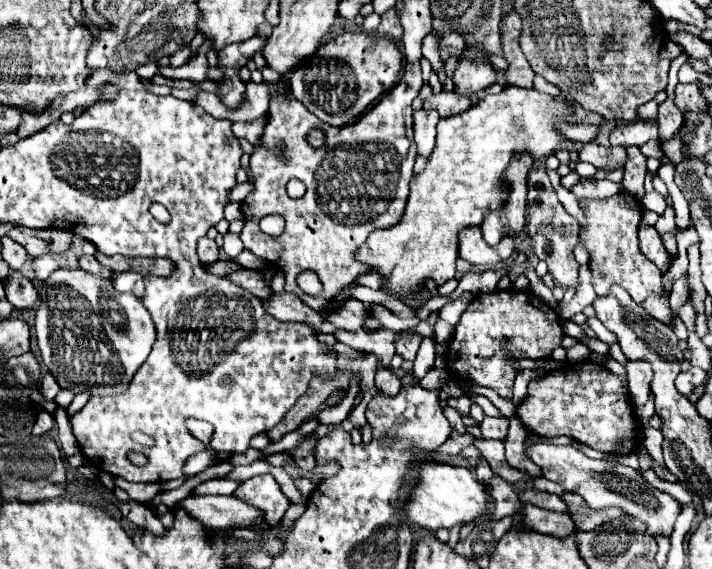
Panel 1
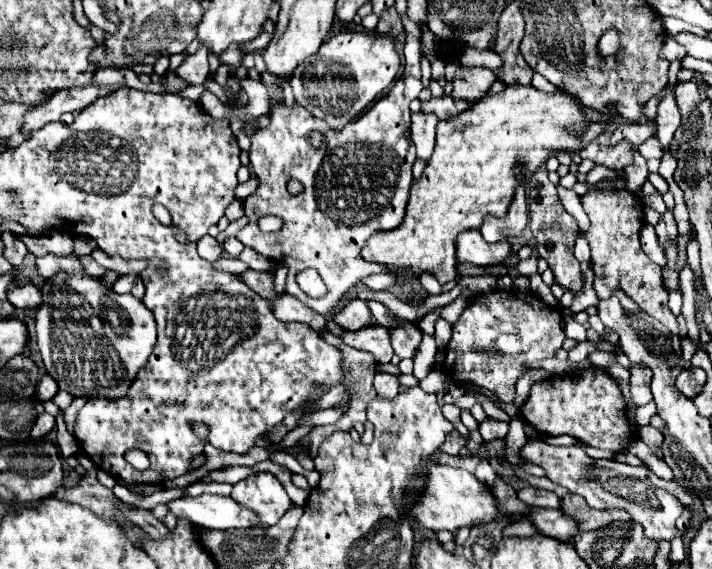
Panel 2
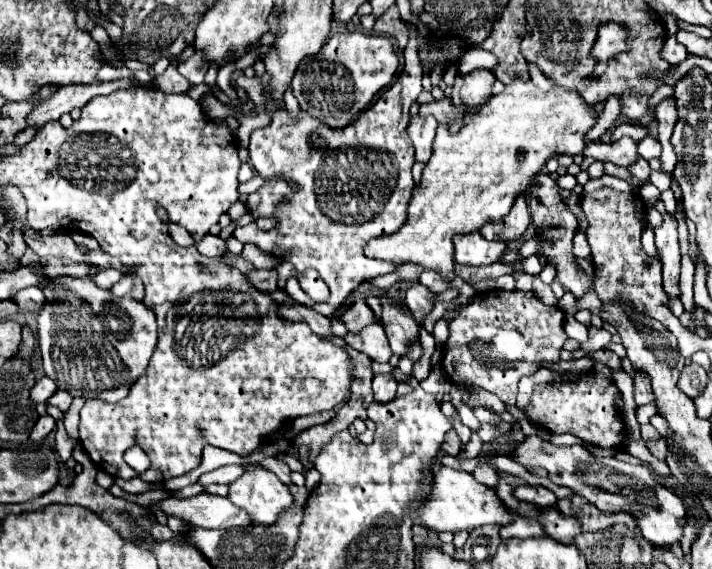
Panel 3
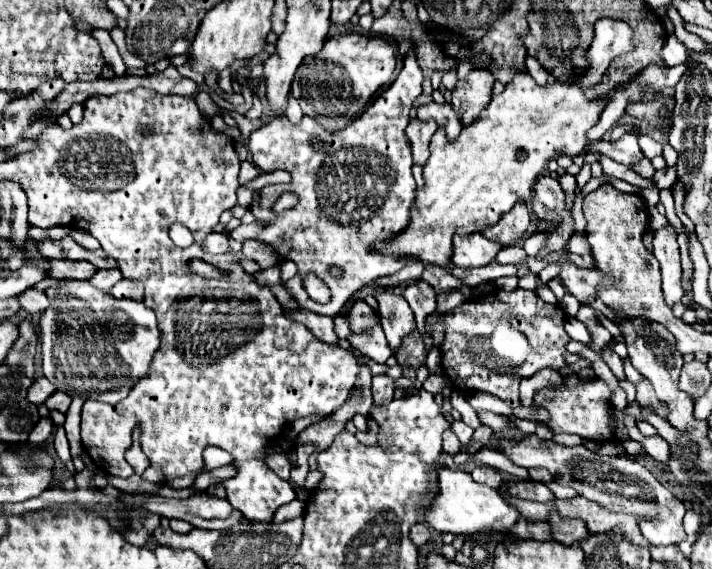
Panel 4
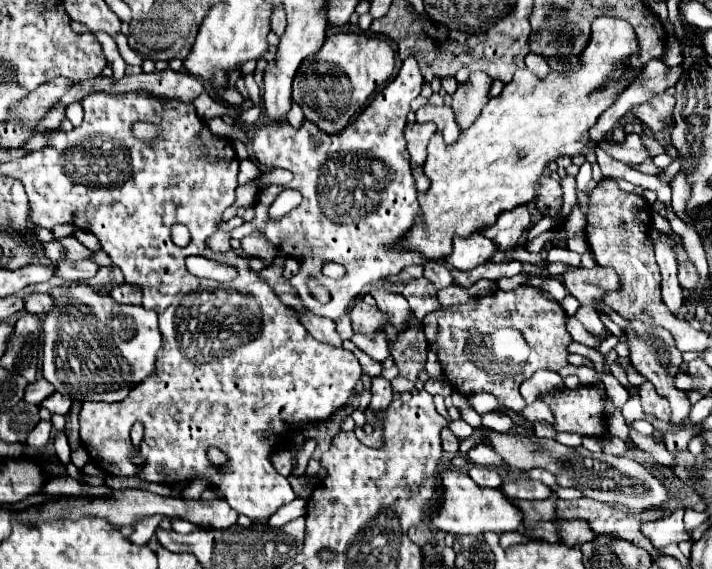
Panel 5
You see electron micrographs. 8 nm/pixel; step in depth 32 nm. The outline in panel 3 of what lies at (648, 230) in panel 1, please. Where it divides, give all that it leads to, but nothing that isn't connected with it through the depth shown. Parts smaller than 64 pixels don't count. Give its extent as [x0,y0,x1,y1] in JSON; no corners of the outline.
[642,226,660,262]

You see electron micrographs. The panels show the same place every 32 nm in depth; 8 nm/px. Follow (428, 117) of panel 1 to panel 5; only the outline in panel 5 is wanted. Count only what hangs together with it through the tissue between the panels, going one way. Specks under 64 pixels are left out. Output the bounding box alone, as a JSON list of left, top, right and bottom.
[404,122,436,168]

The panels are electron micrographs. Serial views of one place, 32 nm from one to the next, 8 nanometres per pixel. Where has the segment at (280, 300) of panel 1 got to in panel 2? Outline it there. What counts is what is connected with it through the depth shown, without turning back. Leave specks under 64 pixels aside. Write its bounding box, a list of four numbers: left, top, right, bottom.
[271,293,327,335]

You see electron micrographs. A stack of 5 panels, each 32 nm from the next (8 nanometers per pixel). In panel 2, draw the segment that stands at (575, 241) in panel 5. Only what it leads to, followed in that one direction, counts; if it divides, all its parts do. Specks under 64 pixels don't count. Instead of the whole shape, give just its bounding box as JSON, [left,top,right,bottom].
[574,236,590,262]

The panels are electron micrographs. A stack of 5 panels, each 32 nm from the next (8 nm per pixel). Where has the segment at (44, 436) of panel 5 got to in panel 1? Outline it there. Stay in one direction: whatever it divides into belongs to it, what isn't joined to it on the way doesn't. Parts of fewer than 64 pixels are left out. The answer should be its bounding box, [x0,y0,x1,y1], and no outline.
[32,410,54,436]

